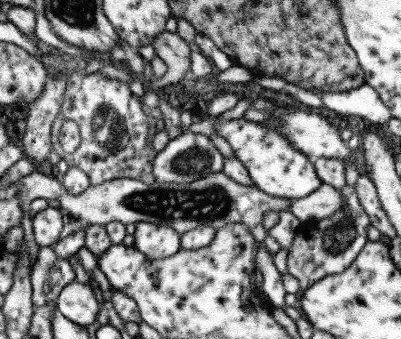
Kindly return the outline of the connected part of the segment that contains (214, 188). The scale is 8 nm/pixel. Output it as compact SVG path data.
M37 169L21 179L17 179L16 194L20 197L21 219L19 228L23 231L23 242L27 245L30 269L37 255L39 247L33 240L31 217L29 215L30 201L35 198L55 199L61 209L68 211L71 217L82 224L105 225L118 222L124 225L135 224L138 221L147 221L151 224L171 227L181 235L198 226L209 226L217 230L228 224L242 224L249 230L255 242L262 243L267 236L262 227L262 217L268 211L288 211L291 200L271 197L259 191L255 186L246 186L237 183L224 175L215 172L200 179L187 183L143 183L135 179L121 178L104 181L97 185L89 184L81 193L71 195L65 191L60 182L52 178L45 169Z

